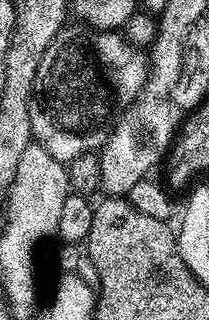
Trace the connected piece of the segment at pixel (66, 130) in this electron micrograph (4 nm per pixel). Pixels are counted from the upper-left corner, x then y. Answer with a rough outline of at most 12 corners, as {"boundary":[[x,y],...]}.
{"boundary":[[68,24],[37,67],[32,138],[72,163],[147,82],[122,32]]}

